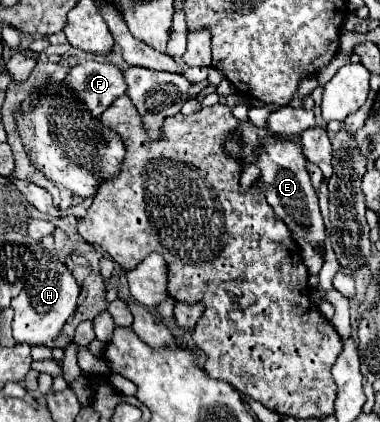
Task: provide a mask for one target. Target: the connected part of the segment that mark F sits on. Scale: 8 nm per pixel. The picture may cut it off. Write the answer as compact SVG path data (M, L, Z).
M82 62L70 70L66 82L94 116L100 116L126 92L124 72L110 62Z

